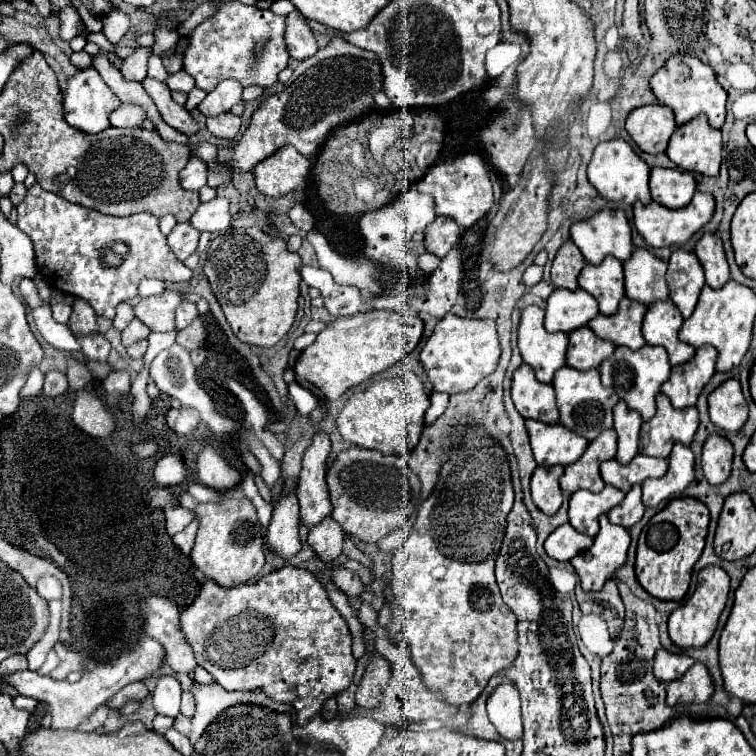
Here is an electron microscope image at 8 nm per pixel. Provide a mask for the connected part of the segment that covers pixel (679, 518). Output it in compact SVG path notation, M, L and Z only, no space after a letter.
M682 497L670 501L660 513L656 513L648 527L642 531L636 551L636 579L638 583L660 601L682 601L688 593L692 567L702 555L708 533L708 509L704 503Z

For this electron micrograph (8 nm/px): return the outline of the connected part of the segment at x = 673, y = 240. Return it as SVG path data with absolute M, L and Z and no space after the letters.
M696 191L696 195L692 197L690 205L686 205L684 209L676 209L676 211L670 211L654 201L650 201L648 205L642 205L642 203L636 203L634 205L634 227L638 229L638 233L644 237L644 241L654 247L654 249L660 249L660 247L672 247L672 245L684 245L690 241L690 237L694 233L698 233L714 215L714 197L710 193L700 193Z

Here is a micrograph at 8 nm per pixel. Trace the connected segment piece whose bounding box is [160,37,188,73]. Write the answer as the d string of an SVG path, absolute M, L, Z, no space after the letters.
M182 37L172 49L164 51L160 55L160 59L164 61L164 67L168 73L176 73L176 71L182 71L182 59L184 59L184 51L188 47L188 39Z

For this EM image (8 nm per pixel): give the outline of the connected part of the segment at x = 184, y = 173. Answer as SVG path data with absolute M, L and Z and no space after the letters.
M192 157L188 165L180 171L180 185L186 191L198 191L206 185L206 173L208 173L206 161L202 161L200 157Z

